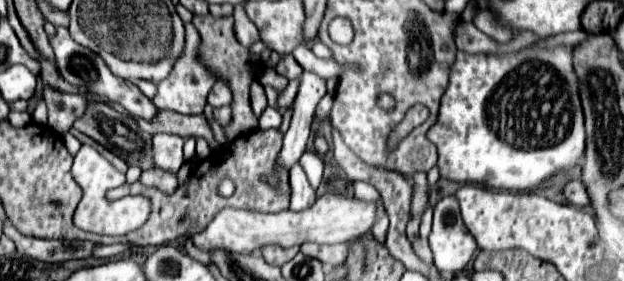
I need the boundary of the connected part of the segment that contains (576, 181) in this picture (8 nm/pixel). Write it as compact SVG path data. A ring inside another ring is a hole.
M574 177L570 181L566 181L562 185L562 195L566 197L568 203L576 205L576 207L586 207L590 205L590 197L588 197L588 191L586 191L586 185L580 177Z

